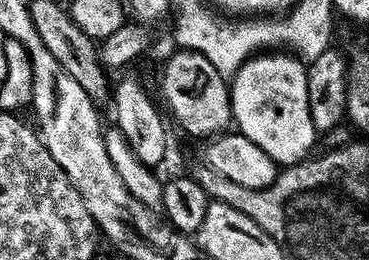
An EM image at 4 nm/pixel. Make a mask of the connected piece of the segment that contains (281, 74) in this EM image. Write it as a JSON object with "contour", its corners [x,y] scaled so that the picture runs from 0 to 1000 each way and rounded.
{"contour":[[[759,192],[696,208],[623,308],[637,488],[653,523],[710,562],[710,577],[759,638],[810,631],[848,581],[846,554],[851,569],[862,538],[835,404],[835,265],[821,231],[770,208]]]}

